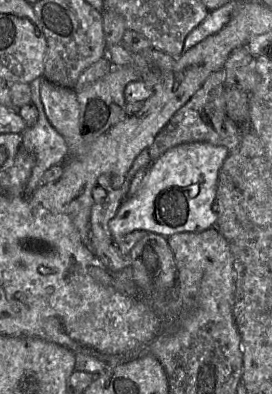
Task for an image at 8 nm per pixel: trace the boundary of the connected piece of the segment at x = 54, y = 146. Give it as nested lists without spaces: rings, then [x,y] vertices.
[[[43,77],[30,83],[32,103],[37,107],[38,120],[22,133],[22,147],[35,157],[35,165],[26,185],[27,194],[35,191],[43,173],[53,165],[63,164],[68,156],[68,146],[63,136],[55,130],[46,117],[41,100],[40,85]]]

